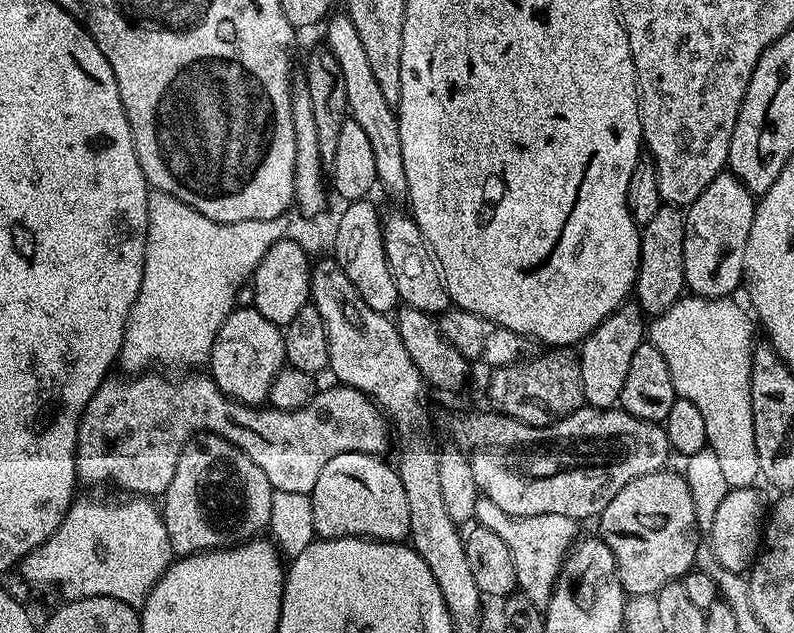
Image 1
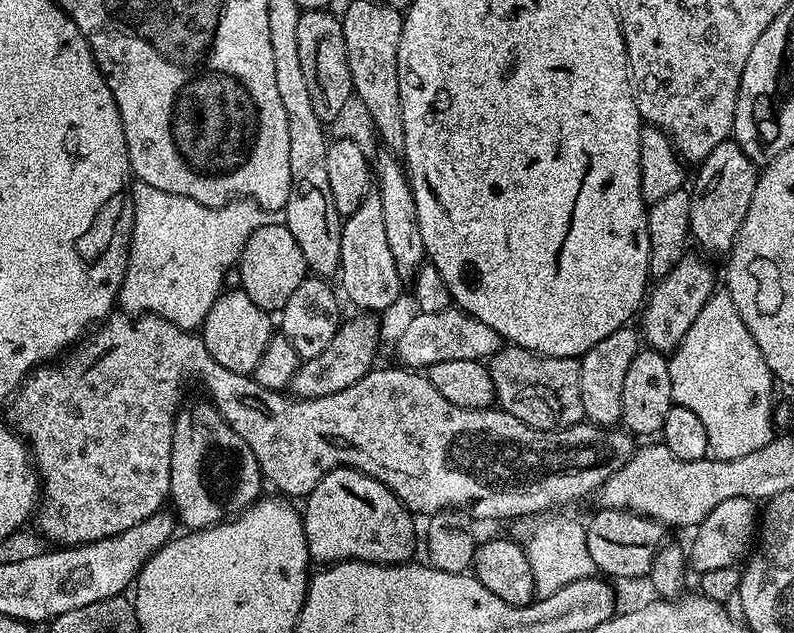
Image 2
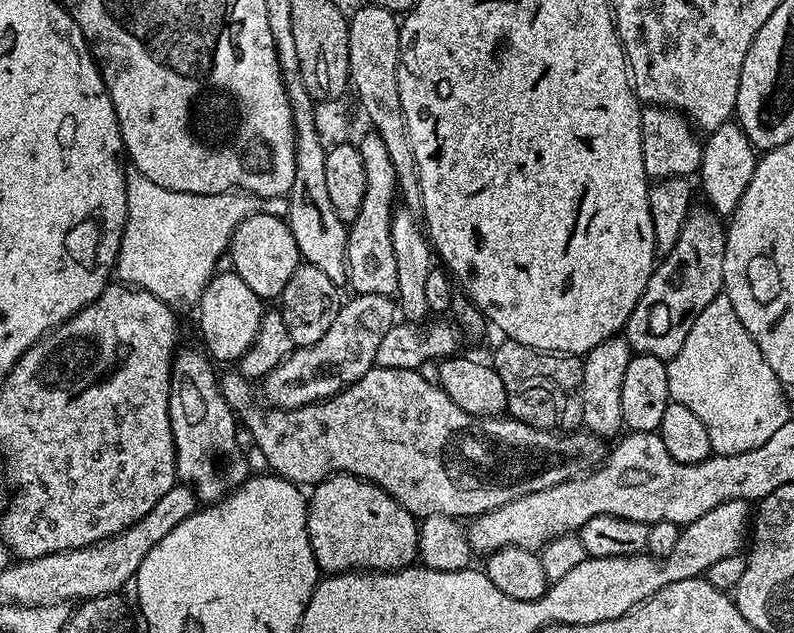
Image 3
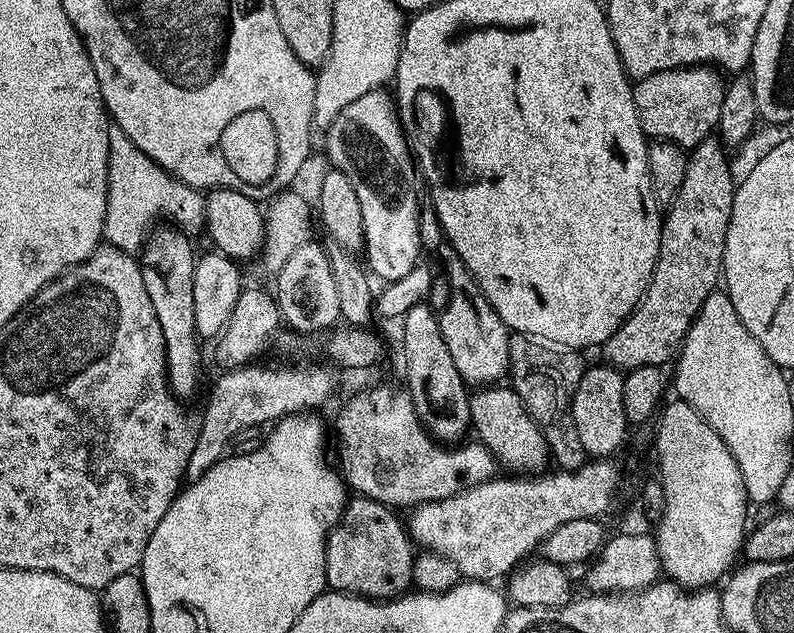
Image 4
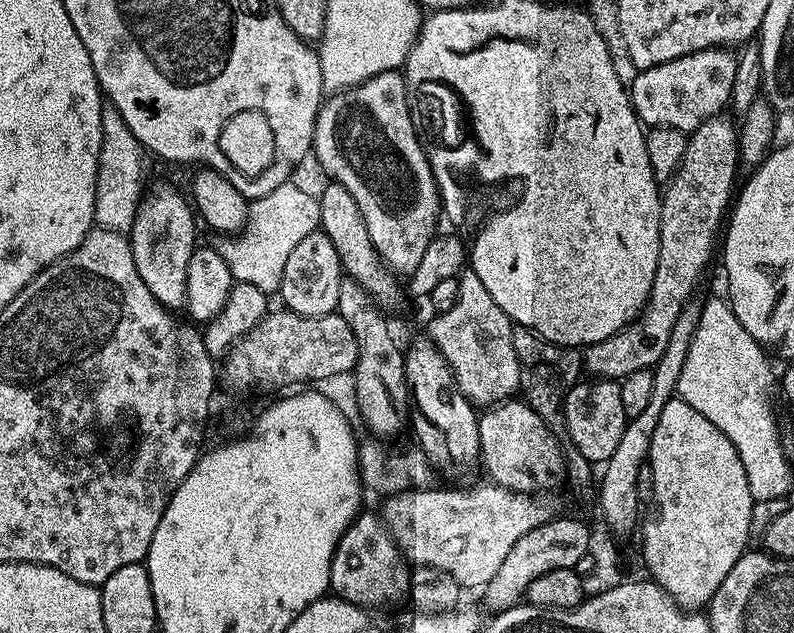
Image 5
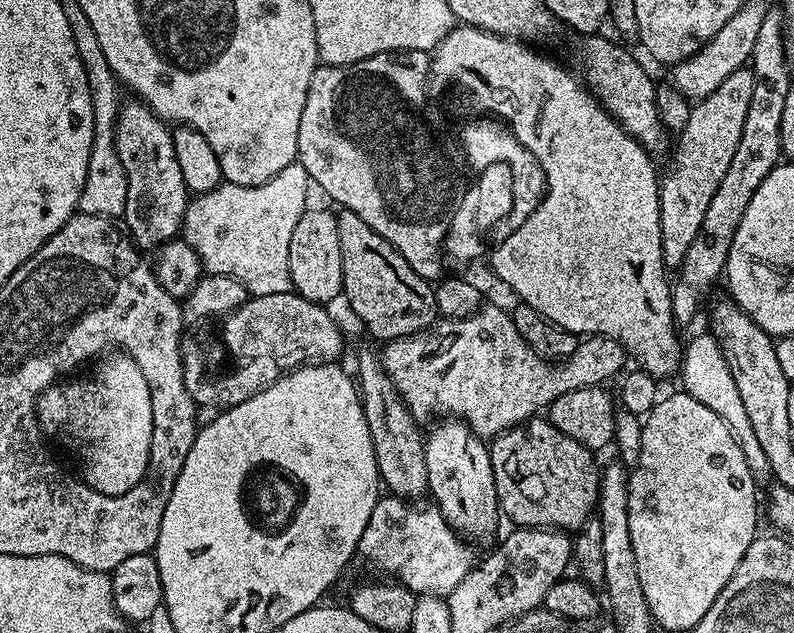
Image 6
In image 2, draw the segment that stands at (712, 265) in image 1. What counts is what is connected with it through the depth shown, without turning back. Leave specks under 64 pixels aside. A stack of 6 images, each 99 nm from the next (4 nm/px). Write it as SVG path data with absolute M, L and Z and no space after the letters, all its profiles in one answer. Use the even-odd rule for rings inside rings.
M735 139L724 140L699 165L696 185L690 188L690 236L708 252L731 253L738 230L750 210L750 198L754 198L757 169L748 160Z

